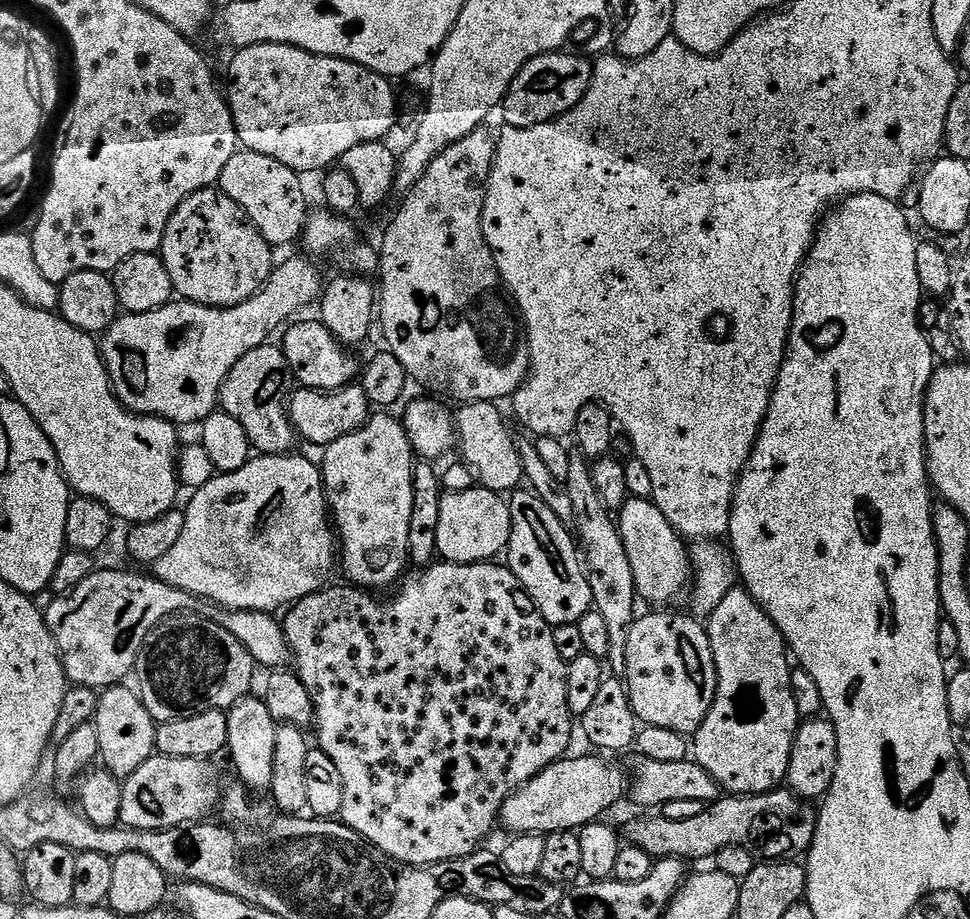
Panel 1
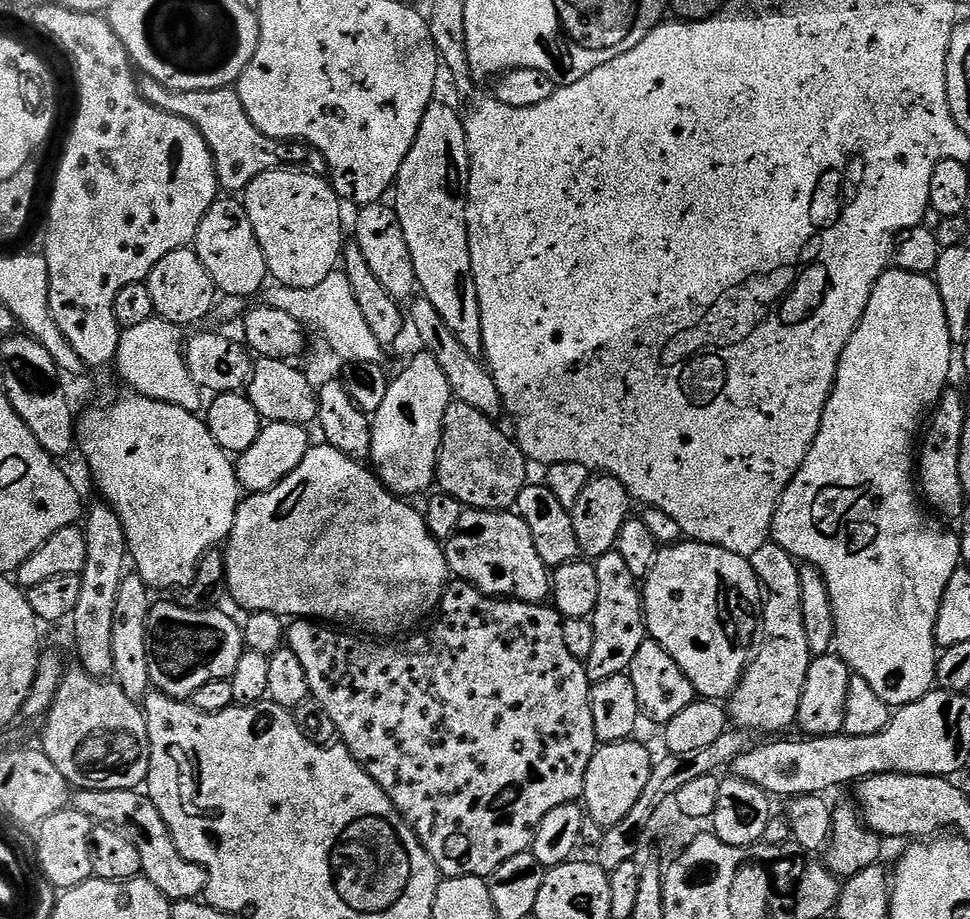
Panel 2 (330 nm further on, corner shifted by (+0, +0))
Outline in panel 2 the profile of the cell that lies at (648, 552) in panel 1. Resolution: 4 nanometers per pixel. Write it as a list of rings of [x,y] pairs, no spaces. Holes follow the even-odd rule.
[[[685,539],[683,542],[661,547],[657,551],[654,570],[650,570],[650,574],[642,581],[642,595],[644,598],[644,626],[647,635],[651,639],[657,640],[662,646],[662,650],[666,650],[666,654],[670,654],[670,658],[674,658],[674,662],[678,662],[682,674],[686,674],[686,678],[690,678],[697,697],[717,702],[727,701],[735,692],[737,686],[740,685],[740,679],[744,677],[744,671],[747,670],[750,663],[750,653],[753,651],[752,639],[755,638],[756,632],[758,636],[758,612],[757,609],[756,612],[752,609],[752,604],[757,603],[756,605],[759,605],[761,603],[762,589],[760,580],[752,569],[751,559],[746,556],[739,556],[730,550],[719,548],[713,544],[704,544],[701,540]]]

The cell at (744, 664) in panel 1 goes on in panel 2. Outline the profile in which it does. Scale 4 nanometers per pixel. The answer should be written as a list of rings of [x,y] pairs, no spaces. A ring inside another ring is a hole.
[[[771,542],[760,547],[750,559],[766,597],[762,604],[762,632],[769,636],[769,640],[761,646],[760,653],[758,648],[751,657],[740,685],[727,701],[726,711],[737,729],[749,734],[780,734],[783,728],[796,724],[802,686],[806,686],[806,670],[814,659],[806,642],[806,626],[802,624],[800,570],[795,556]]]

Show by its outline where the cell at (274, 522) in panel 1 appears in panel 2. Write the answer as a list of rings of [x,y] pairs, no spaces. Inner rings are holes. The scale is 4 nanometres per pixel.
[[[323,442],[317,444],[317,448],[316,445],[309,447],[306,458],[302,458],[302,462],[298,462],[298,468],[292,474],[286,474],[286,478],[278,482],[278,486],[265,492],[245,495],[241,499],[232,533],[228,535],[226,547],[223,549],[226,592],[229,592],[242,607],[248,608],[249,613],[272,612],[281,618],[311,618],[317,622],[327,622],[332,626],[347,626],[357,633],[367,634],[372,638],[399,637],[417,627],[415,624],[423,618],[424,611],[428,611],[429,614],[435,613],[440,600],[444,597],[444,589],[450,583],[450,573],[441,541],[435,540],[430,535],[422,513],[407,499],[393,494],[378,479],[371,467],[365,466],[359,460],[350,459],[346,454],[342,454],[342,450],[334,450],[334,446]]]

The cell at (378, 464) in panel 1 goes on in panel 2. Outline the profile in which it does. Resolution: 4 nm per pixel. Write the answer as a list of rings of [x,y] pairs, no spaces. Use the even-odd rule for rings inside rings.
[[[423,350],[417,352],[417,356],[397,376],[395,373],[391,377],[386,399],[370,416],[371,467],[378,479],[401,498],[419,497],[419,492],[427,493],[436,484],[436,463],[440,457],[444,419],[446,410],[454,402],[450,382],[446,382],[446,373],[442,366],[438,366],[438,358]]]

